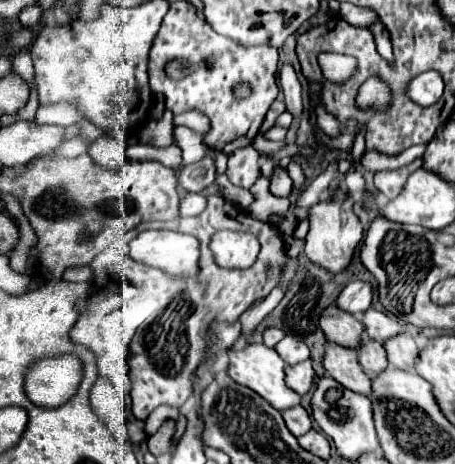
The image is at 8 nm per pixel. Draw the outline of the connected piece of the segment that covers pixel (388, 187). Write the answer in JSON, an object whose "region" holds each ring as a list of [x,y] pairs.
{"region":[[[415,159],[413,163],[397,169],[397,171],[377,171],[373,181],[377,191],[381,191],[385,197],[393,199],[397,195],[397,191],[401,191],[401,185],[405,185],[405,177],[409,177],[409,173],[417,171],[421,167],[421,159]]]}

